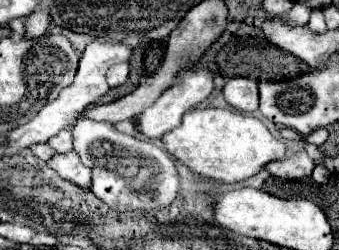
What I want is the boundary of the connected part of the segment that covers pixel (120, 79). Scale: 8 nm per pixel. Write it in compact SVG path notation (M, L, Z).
M118 63L118 65L112 65L106 73L106 79L108 79L108 85L110 87L118 87L122 85L126 79L128 79L128 63Z

